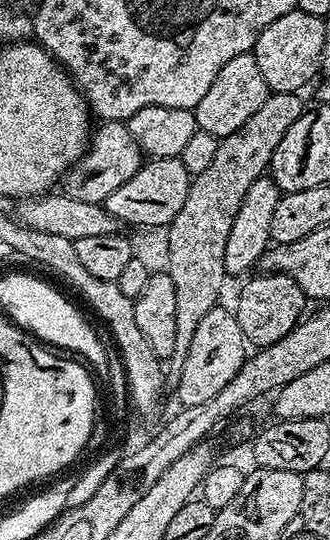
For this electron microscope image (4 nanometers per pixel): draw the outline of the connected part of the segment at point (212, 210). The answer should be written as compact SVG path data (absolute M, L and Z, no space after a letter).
M274 93L231 135L220 138L215 151L215 159L207 166L207 171L196 174L189 182L187 199L179 215L167 227L169 234L170 265L168 273L175 283L175 351L167 359L163 369L166 386L177 384L187 359L187 347L191 347L191 335L203 320L203 315L211 311L222 300L221 288L225 285L227 274L223 263L223 251L227 248L227 235L231 235L231 223L243 207L243 199L255 179L266 176L273 158L275 147L283 140L283 135L291 131L295 119L307 111L301 102L302 94Z

